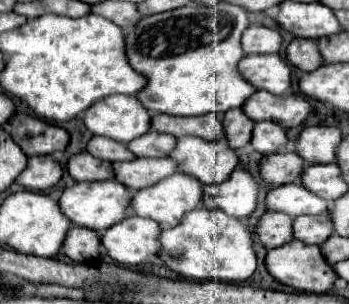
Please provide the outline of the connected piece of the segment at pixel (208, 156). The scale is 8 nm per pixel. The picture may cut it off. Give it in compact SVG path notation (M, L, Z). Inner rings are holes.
M184 136L178 140L174 152L170 154L180 162L180 172L186 172L204 184L214 184L214 166L218 152L230 152L224 142L202 140L196 136Z

